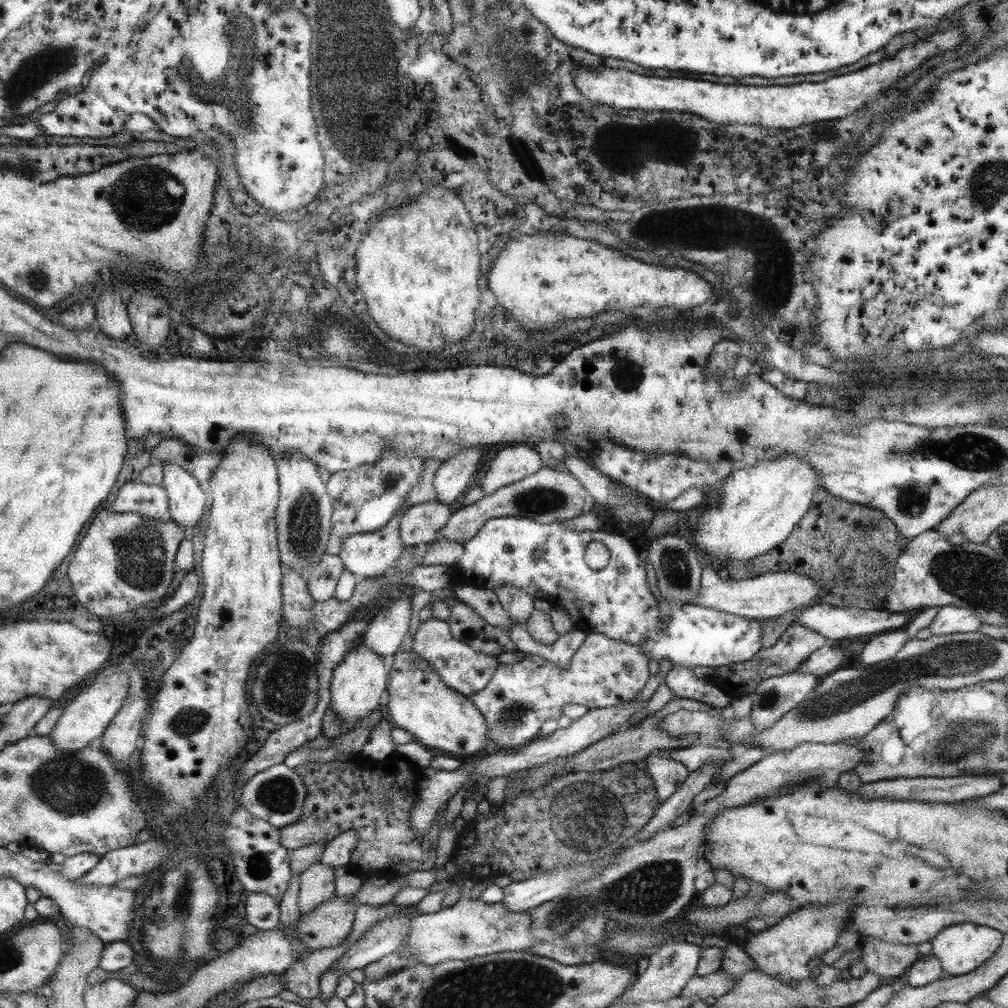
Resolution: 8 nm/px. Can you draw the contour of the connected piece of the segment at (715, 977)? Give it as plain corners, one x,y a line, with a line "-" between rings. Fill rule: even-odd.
723,969
706,976
694,975
682,989
680,998
690,998
690,1001
705,1001
709,996
718,998
731,992
731,988
738,982
736,977

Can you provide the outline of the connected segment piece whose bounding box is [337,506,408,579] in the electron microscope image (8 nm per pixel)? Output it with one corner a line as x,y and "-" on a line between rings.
408,506
400,510
398,516
394,516
381,530
354,534
344,540
337,556
348,572
368,579
391,570
404,550
399,526
406,509

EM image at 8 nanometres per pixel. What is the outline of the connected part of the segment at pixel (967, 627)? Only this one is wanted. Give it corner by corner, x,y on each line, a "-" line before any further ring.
948,605
941,607
929,627
932,635
976,632
982,623
979,617
964,608

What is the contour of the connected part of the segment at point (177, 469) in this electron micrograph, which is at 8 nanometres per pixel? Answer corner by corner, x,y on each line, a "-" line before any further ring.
174,463
163,464
161,485
167,490
171,521
182,526
188,535
206,508
205,490
200,488
196,476

